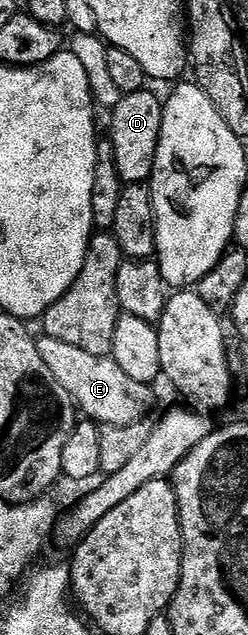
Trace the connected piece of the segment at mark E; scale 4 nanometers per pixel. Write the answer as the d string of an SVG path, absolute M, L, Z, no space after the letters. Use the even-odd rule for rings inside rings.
M40 335L37 343L42 361L45 366L49 366L49 374L57 378L65 394L69 394L76 409L86 419L112 428L138 424L148 419L147 415L155 404L155 396L151 393L152 385L129 378L129 374L125 374L125 370L121 370L121 366L117 366L117 362L110 356L85 354L85 350L69 346L69 342L57 342L57 338L45 335Z

